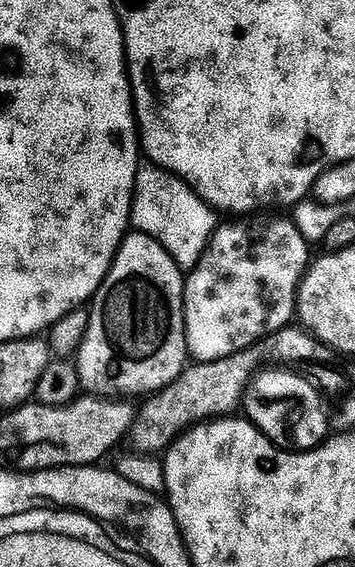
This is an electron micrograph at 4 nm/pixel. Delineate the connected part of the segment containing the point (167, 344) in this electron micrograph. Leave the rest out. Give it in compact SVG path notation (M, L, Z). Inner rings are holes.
M138 230L126 234L107 277L91 300L93 312L89 315L90 308L85 305L76 307L49 328L47 338L54 356L72 360L78 350L75 362L81 386L93 397L149 397L169 387L185 372L191 359L185 332L185 280L181 268L159 241Z

